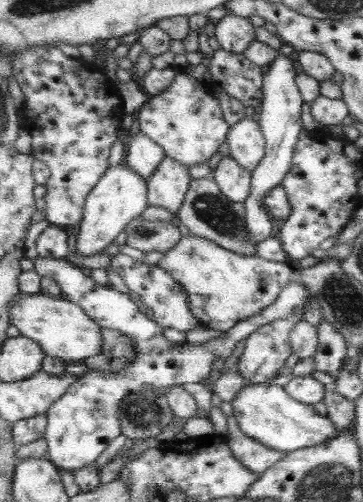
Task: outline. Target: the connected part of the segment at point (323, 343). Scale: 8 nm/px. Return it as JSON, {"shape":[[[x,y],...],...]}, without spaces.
{"shape":[[[325,319],[315,327],[318,335],[318,348],[314,355],[315,369],[329,373],[333,379],[339,377],[347,351],[345,339],[337,333]]]}

